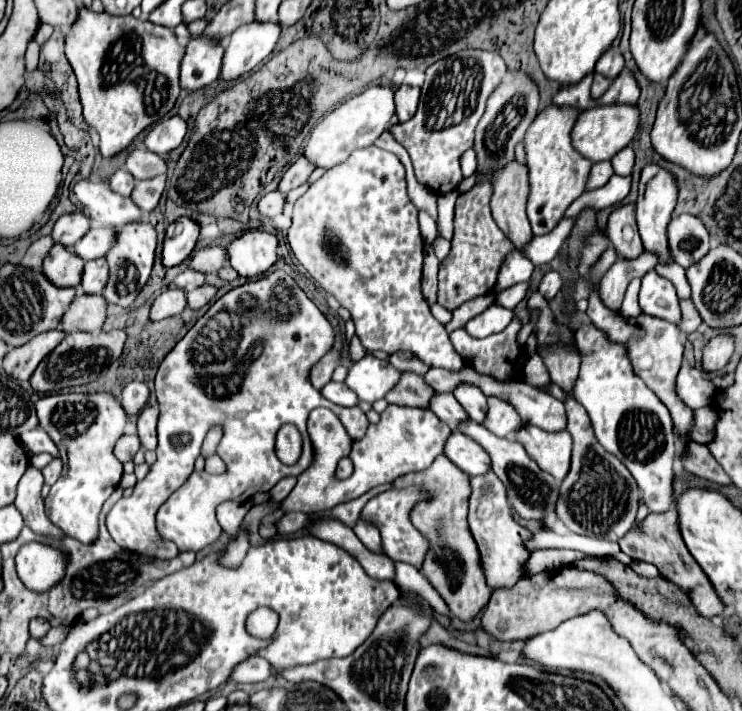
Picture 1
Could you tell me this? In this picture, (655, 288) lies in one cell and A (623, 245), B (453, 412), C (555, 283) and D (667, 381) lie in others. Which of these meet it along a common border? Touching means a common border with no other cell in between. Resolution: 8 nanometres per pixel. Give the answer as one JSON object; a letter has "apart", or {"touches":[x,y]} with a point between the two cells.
{"A":"apart","B":"apart","C":"apart","D":{"touches":[660,317]}}

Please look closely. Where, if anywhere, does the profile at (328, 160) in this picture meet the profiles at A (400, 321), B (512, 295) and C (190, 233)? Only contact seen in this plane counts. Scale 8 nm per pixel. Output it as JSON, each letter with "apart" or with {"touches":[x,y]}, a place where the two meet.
{"A":{"touches":[349,156]},"B":"apart","C":"apart"}

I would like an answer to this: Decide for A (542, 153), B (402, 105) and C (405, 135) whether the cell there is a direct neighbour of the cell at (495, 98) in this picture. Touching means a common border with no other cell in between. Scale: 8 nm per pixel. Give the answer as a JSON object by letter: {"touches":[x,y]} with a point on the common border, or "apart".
{"A":{"touches":[528,127]},"B":"apart","C":{"touches":[485,108]}}

